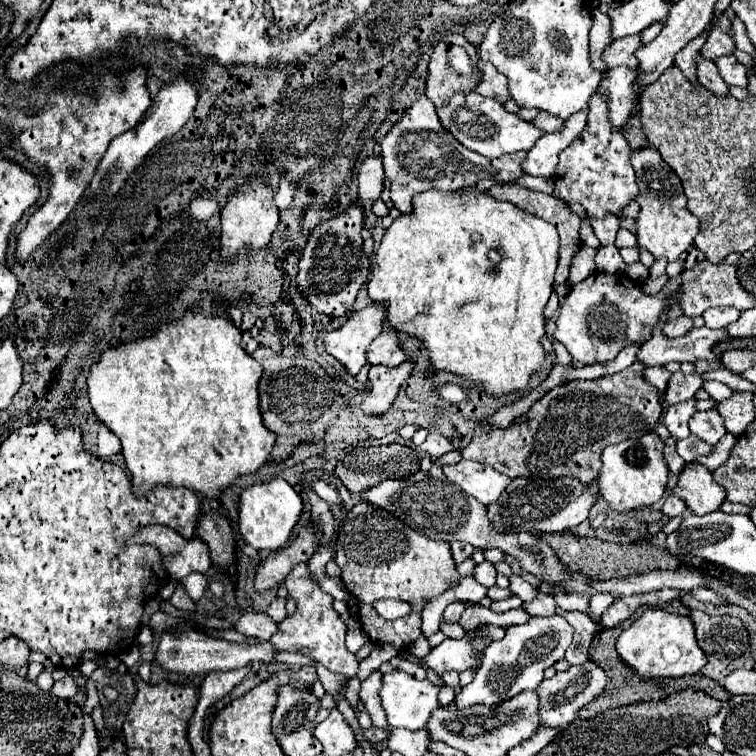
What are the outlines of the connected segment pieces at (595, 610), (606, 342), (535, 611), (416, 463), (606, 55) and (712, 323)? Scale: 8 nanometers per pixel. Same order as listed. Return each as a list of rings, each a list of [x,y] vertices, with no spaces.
[[[596,594],[590,598],[590,616],[598,618],[602,616],[614,602],[618,602],[618,596],[612,594]]]
[[[592,272],[586,280],[574,284],[568,296],[562,300],[552,338],[564,344],[570,356],[580,364],[614,360],[622,348],[644,344],[652,338],[652,330],[656,328],[660,314],[668,304],[672,306],[676,302],[676,290],[680,282],[679,274],[676,278],[670,278],[658,294],[650,296],[626,274]]]
[[[538,592],[532,602],[524,602],[522,608],[524,608],[524,612],[528,612],[528,616],[552,616],[552,614],[556,614],[554,598],[550,594],[544,594],[544,592]]]
[[[350,444],[344,448],[344,454],[338,456],[338,466],[334,470],[336,476],[340,476],[342,484],[352,492],[352,494],[360,494],[376,484],[380,484],[384,478],[406,478],[414,472],[420,470],[420,454],[410,448],[410,446],[402,446],[402,444],[386,444],[386,446],[376,446],[376,444]]]
[[[638,34],[618,38],[618,40],[614,40],[614,42],[610,42],[606,46],[606,50],[602,52],[602,60],[606,62],[608,68],[614,68],[614,66],[636,68],[638,66],[638,60],[634,58],[634,52],[640,46],[642,46],[642,42],[640,42],[640,36]]]
[[[708,308],[702,314],[708,328],[726,328],[738,316],[740,316],[740,310],[736,310],[736,308]]]

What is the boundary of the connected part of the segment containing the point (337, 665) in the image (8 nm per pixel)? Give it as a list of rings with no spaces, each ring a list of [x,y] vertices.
[[[298,564],[288,578],[284,580],[284,586],[288,590],[288,596],[296,600],[298,610],[292,616],[286,616],[278,624],[278,632],[270,638],[270,642],[278,650],[286,652],[300,652],[312,656],[316,662],[320,662],[324,668],[332,672],[346,674],[348,678],[354,678],[358,672],[358,660],[352,652],[346,650],[344,646],[344,636],[346,636],[346,624],[340,620],[338,612],[332,608],[332,596],[324,594],[318,584],[310,578],[310,570],[306,564]]]

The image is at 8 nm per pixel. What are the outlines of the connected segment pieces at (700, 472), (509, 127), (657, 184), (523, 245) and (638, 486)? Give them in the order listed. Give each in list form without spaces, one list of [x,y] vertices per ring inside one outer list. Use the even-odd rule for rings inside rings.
[[[698,462],[684,464],[682,472],[678,474],[678,482],[672,490],[698,516],[720,510],[720,504],[726,500],[724,488],[716,484],[712,472]]]
[[[478,92],[468,94],[456,94],[448,98],[448,104],[436,110],[440,124],[466,148],[488,156],[488,158],[500,158],[502,154],[530,150],[534,142],[542,136],[538,128],[534,128],[530,122],[520,120],[516,114],[510,114],[504,110],[504,106],[492,98],[482,98]]]
[[[644,146],[632,150],[632,168],[636,170],[636,184],[640,184],[640,192],[636,202],[640,204],[640,212],[636,218],[636,238],[638,244],[654,254],[654,258],[666,256],[668,262],[678,260],[682,252],[686,252],[698,234],[698,220],[686,208],[686,194],[682,192],[682,184],[678,176],[672,172],[668,164],[664,164],[660,152],[652,146]]]
[[[428,190],[422,194],[416,194],[414,198],[414,212],[410,216],[400,216],[392,222],[392,226],[384,232],[382,242],[374,254],[372,260],[372,272],[368,280],[368,296],[374,302],[382,302],[386,310],[386,320],[390,322],[392,328],[398,332],[404,332],[416,340],[422,342],[422,346],[430,352],[430,364],[436,366],[438,370],[446,370],[452,374],[458,374],[466,380],[472,380],[476,384],[484,384],[484,390],[492,396],[498,398],[502,394],[518,392],[524,390],[530,382],[530,376],[534,370],[538,370],[544,362],[544,348],[540,346],[540,338],[544,336],[544,326],[546,320],[542,316],[546,302],[552,294],[552,284],[554,284],[554,270],[558,262],[558,232],[552,224],[544,222],[538,216],[526,214],[524,210],[516,208],[510,202],[498,202],[486,194],[486,190],[476,190],[476,192],[442,192],[442,190]],[[496,250],[500,252],[502,260],[498,264],[492,264],[488,260],[488,252]]]
[[[648,432],[638,438],[638,444],[618,442],[604,448],[598,486],[602,498],[610,504],[612,510],[630,512],[658,502],[666,490],[668,476],[670,472],[664,462],[664,440],[656,436],[656,432]]]

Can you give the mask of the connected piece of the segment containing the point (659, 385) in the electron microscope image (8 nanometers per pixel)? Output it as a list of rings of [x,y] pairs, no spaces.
[[[652,366],[652,368],[644,368],[644,380],[648,380],[658,392],[660,392],[660,402],[662,408],[666,408],[668,404],[664,404],[664,388],[668,386],[668,378],[670,372],[664,366]]]

